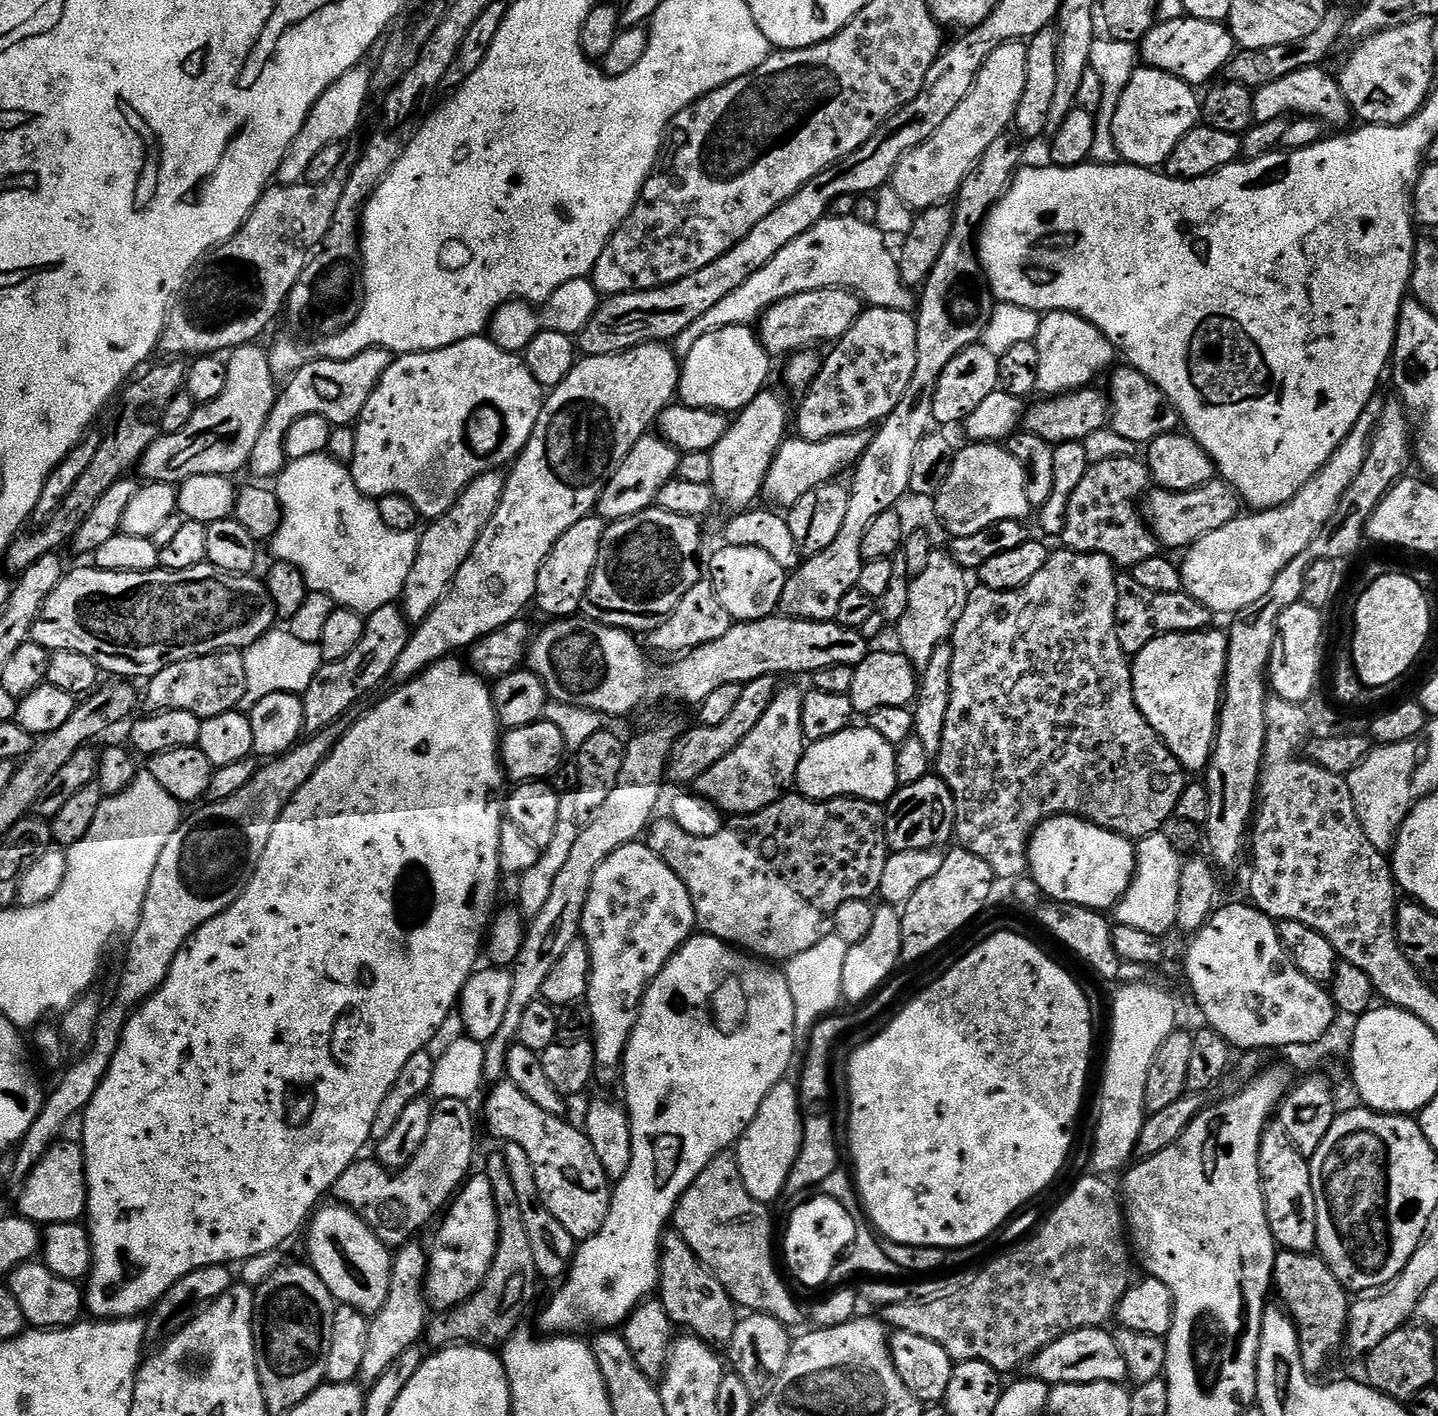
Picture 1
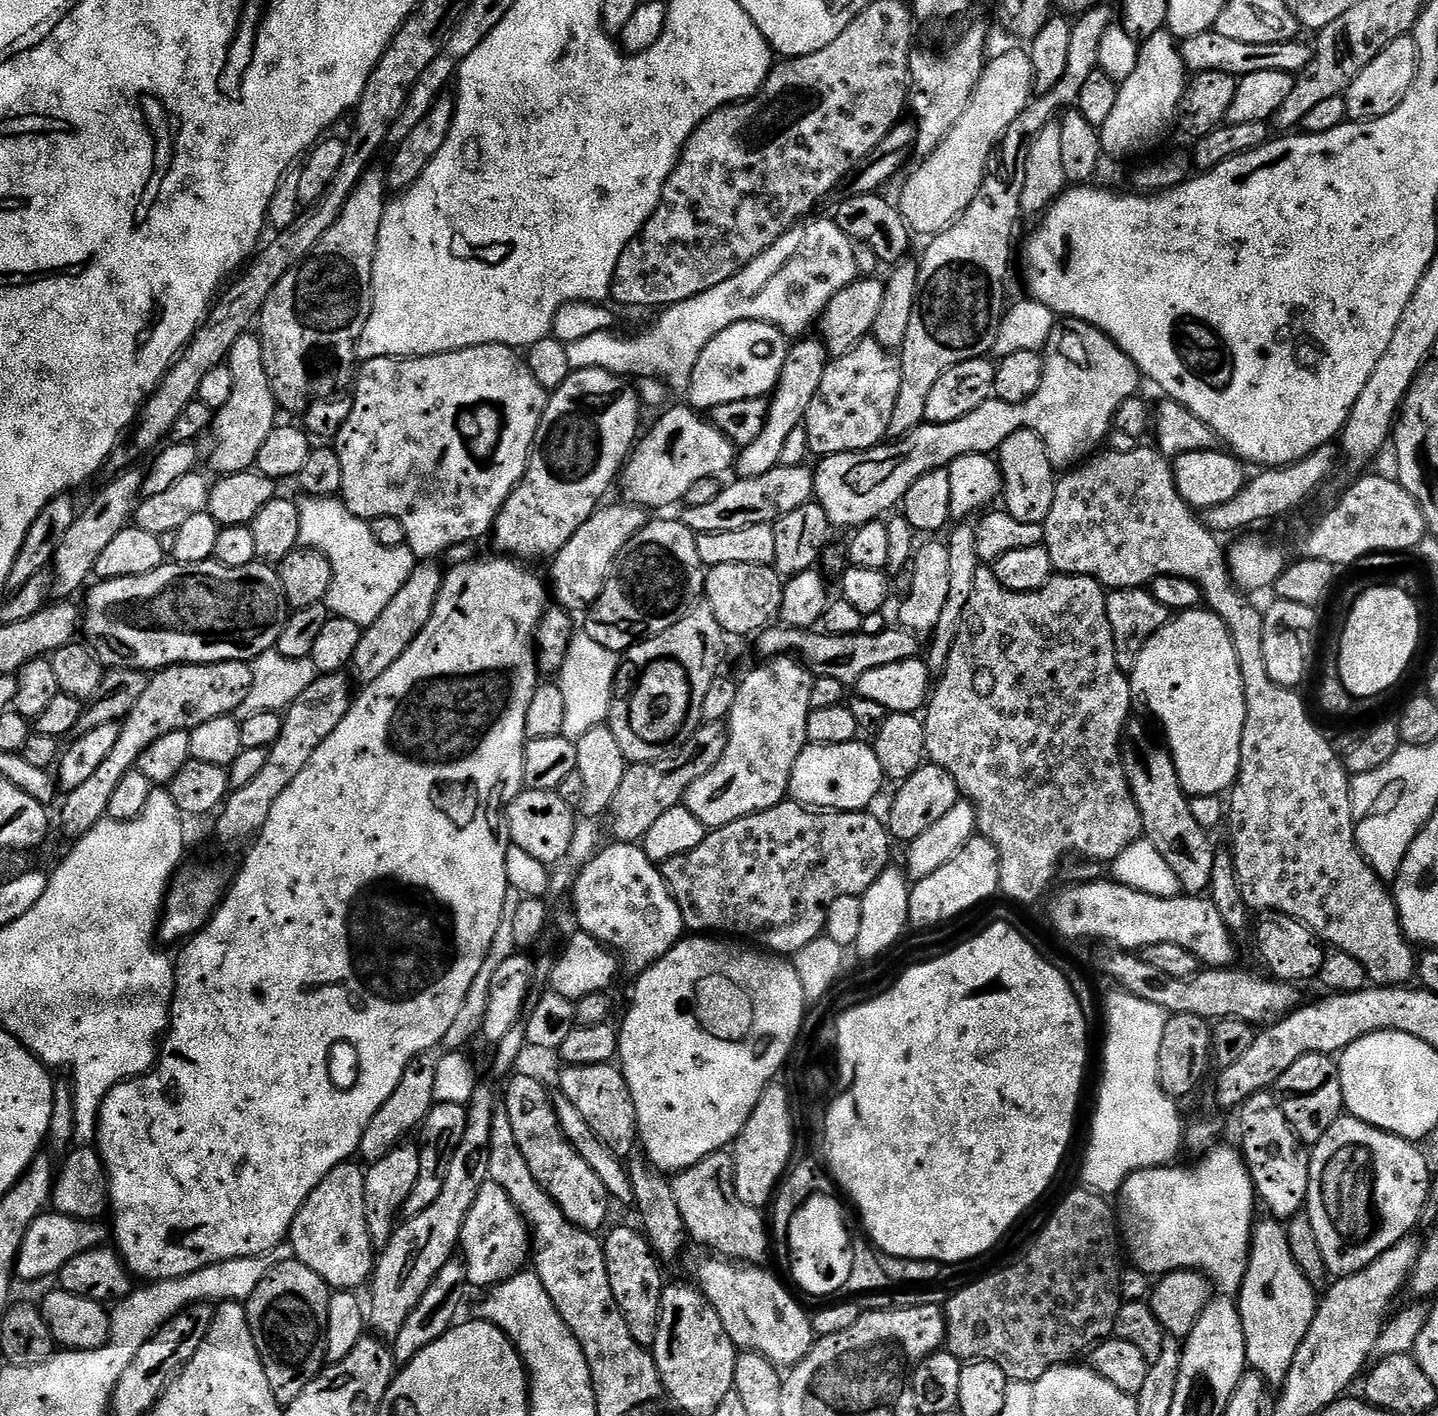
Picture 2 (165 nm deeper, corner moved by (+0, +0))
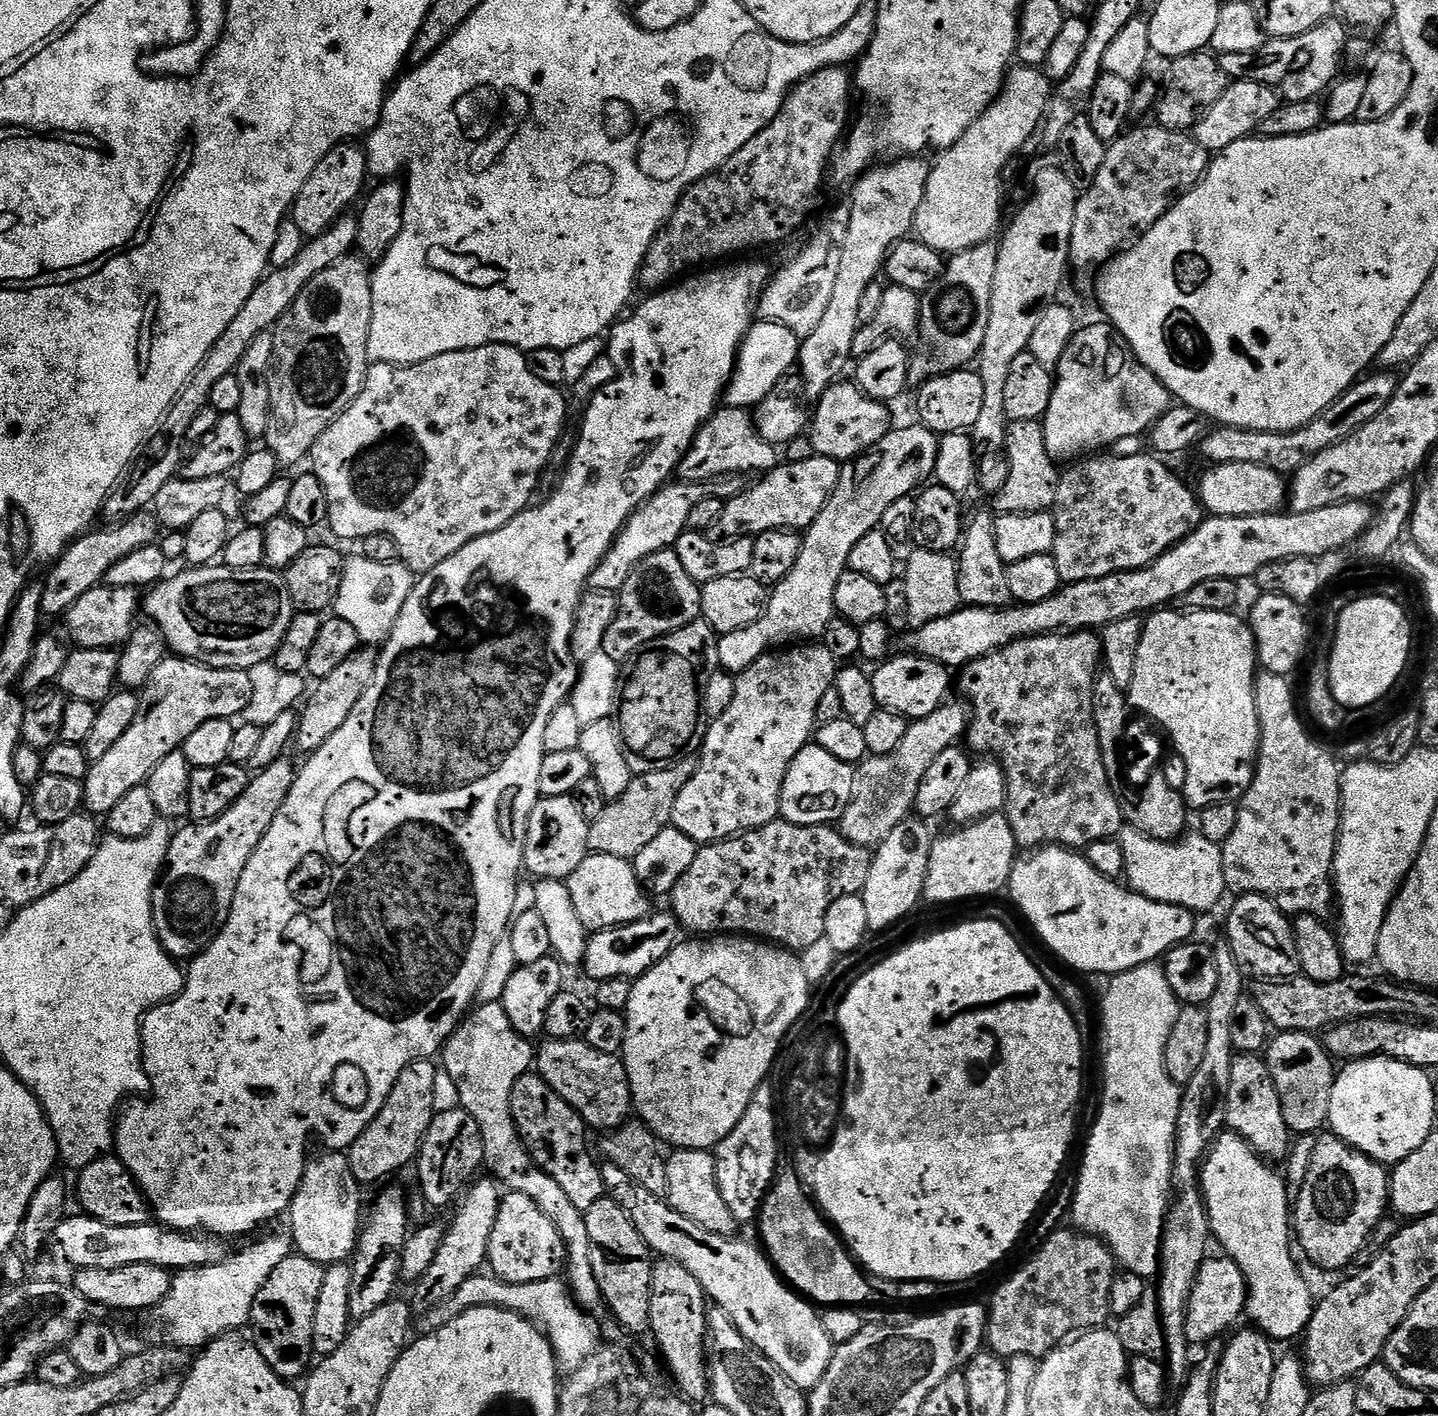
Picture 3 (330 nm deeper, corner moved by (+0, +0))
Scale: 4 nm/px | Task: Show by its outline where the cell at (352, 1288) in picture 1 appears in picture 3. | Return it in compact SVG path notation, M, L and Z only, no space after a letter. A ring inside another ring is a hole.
M340 1150L325 1151L325 1156L320 1156L316 1161L309 1163L304 1170L304 1177L296 1191L296 1197L292 1200L290 1217L292 1216L292 1243L295 1251L301 1256L310 1258L322 1265L343 1264L356 1251L356 1244L360 1240L362 1227L362 1213L366 1208L362 1186L358 1178L354 1178L354 1170L350 1170L350 1162L347 1155Z

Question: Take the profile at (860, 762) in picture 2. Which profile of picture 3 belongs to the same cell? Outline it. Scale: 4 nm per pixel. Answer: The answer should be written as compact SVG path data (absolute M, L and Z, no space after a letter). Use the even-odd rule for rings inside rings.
M809 743L807 748L800 751L798 758L790 762L790 770L786 770L786 782L782 786L780 799L780 816L791 824L832 824L839 821L846 806L852 801L857 775L857 769L853 765L834 758L834 754L826 754L826 750L822 750L816 743Z

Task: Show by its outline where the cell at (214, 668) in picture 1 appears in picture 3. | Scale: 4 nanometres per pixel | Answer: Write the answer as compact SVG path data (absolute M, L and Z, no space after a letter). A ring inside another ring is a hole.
M165 658L154 674L150 674L150 682L142 689L140 713L134 718L134 726L122 734L122 739L102 758L91 761L88 766L86 778L82 781L84 786L84 808L97 818L107 817L110 810L130 790L147 785L148 776L166 758L166 754L179 752L183 749L186 738L202 726L202 722L211 720L232 720L239 717L250 706L252 687L250 674L243 668L212 668L209 664L200 664L197 660L183 658Z

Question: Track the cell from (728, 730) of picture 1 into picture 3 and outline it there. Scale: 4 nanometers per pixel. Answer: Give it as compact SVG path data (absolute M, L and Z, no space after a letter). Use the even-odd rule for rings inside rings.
M689 758L677 764L670 764L662 770L633 775L630 786L626 786L626 794L622 794L622 798L617 800L608 801L602 815L589 823L589 853L610 854L610 858L635 861L638 850L642 850L652 839L658 838L662 830L670 827L674 802L678 802L682 786L686 786L686 782L690 782L690 778L696 773L696 765L697 761Z

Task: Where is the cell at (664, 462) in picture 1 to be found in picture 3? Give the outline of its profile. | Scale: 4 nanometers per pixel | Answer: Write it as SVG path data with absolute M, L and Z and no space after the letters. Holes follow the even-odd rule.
M720 406L700 427L691 450L684 455L678 476L681 481L711 482L721 476L738 476L749 474L748 472L763 474L771 472L781 464L780 452L781 449L777 445L762 438L762 434L756 429L753 413L749 409Z

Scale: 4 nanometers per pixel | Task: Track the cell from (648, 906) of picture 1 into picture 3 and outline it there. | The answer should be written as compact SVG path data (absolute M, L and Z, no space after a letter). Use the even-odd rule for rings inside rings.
M590 854L566 883L574 910L578 910L578 918L582 918L582 926L586 930L619 928L649 915L649 893L644 891L640 879L636 877L635 867L622 858L610 858L610 854Z

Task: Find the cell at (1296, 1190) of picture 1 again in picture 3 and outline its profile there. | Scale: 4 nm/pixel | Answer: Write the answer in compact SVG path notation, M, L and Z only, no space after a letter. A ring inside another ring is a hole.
M1237 1055L1230 1070L1226 1124L1269 1162L1277 1162L1276 1160L1282 1159L1291 1150L1294 1133L1286 1126L1286 1114L1282 1114L1282 1102L1268 1069L1268 1061L1263 1055Z

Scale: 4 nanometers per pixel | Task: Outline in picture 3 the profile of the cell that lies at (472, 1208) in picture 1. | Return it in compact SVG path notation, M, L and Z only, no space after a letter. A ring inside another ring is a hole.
M505 1191L498 1206L498 1218L494 1221L494 1231L490 1233L488 1263L491 1275L497 1280L511 1284L542 1282L559 1277L568 1262L566 1242L558 1234L558 1226L542 1214L537 1203L526 1194Z

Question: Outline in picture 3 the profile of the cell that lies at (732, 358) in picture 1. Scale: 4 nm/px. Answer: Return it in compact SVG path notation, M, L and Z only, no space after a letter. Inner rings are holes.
M756 322L753 323L752 329L748 331L747 336L744 338L744 343L740 345L740 354L736 357L736 369L732 371L732 380L728 384L728 387L726 389L726 404L727 407L730 408L746 408L749 410L755 409L757 404L761 404L766 397L773 395L777 391L776 388L780 384L780 379L783 378L784 375L787 374L788 371L793 371L794 365L797 363L798 357L800 355L800 346L801 346L802 340L801 337L797 336L795 332L792 331L791 328L787 328L784 324L774 324L771 322Z

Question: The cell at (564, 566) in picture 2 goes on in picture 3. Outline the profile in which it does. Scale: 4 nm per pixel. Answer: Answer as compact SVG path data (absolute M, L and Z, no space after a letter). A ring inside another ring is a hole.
M743 475L721 476L711 483L685 480L683 482L669 482L651 496L634 515L629 518L624 528L612 543L612 549L605 554L602 562L594 570L590 584L598 592L619 593L620 587L634 574L634 570L650 554L666 552L675 549L680 535L688 528L690 514L707 498L713 495L723 500L734 498L742 494L746 487Z

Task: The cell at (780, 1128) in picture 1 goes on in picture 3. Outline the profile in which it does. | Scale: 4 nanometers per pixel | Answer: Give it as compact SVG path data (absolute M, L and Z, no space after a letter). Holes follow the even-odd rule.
M765 1082L752 1095L750 1106L746 1106L746 1114L742 1114L738 1126L734 1126L734 1130L730 1130L730 1134L726 1134L723 1142L714 1149L718 1186L737 1222L757 1219L760 1205L774 1183L778 1172L776 1136L778 1140L778 1101L773 1085Z

